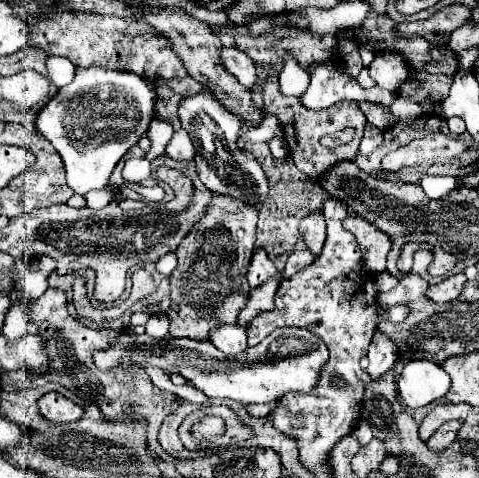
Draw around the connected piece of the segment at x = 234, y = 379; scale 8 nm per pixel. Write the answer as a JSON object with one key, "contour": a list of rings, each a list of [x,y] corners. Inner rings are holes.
{"contour":[[[276,328],[256,348],[248,348],[246,356],[238,356],[238,360],[222,356],[222,352],[218,352],[212,344],[206,344],[206,356],[200,356],[192,350],[170,350],[162,344],[154,344],[154,340],[146,334],[136,336],[132,344],[126,332],[122,332],[122,336],[118,338],[120,340],[114,340],[114,348],[108,348],[106,352],[94,352],[94,360],[100,370],[108,372],[116,364],[140,364],[142,360],[152,360],[152,364],[160,366],[166,374],[182,374],[194,388],[204,392],[208,398],[238,400],[244,404],[268,404],[288,392],[312,392],[318,386],[320,372],[328,362],[326,344],[312,332],[300,328]]]}

